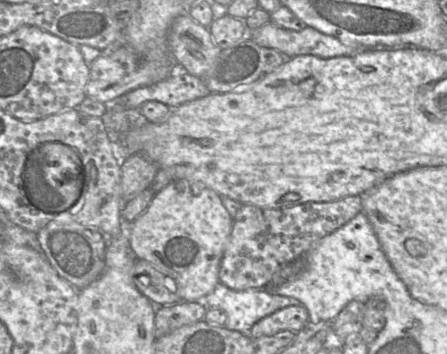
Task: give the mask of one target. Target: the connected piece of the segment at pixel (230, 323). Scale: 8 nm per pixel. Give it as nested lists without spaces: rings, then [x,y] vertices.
[[[220,282],[202,302],[207,308],[224,310],[227,314],[224,327],[244,334],[262,318],[282,308],[300,305],[298,300],[277,295],[271,289],[233,290]]]

